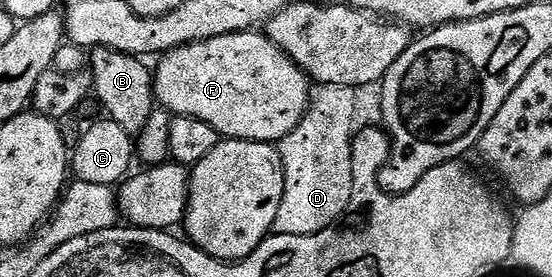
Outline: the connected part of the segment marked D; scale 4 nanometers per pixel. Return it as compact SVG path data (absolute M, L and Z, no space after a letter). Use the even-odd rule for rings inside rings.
M318 85L311 92L310 105L300 123L291 133L277 142L276 148L284 167L284 199L280 199L280 211L276 211L274 233L280 235L308 236L334 225L346 213L352 196L352 145L354 116L356 115L355 90L339 85Z

